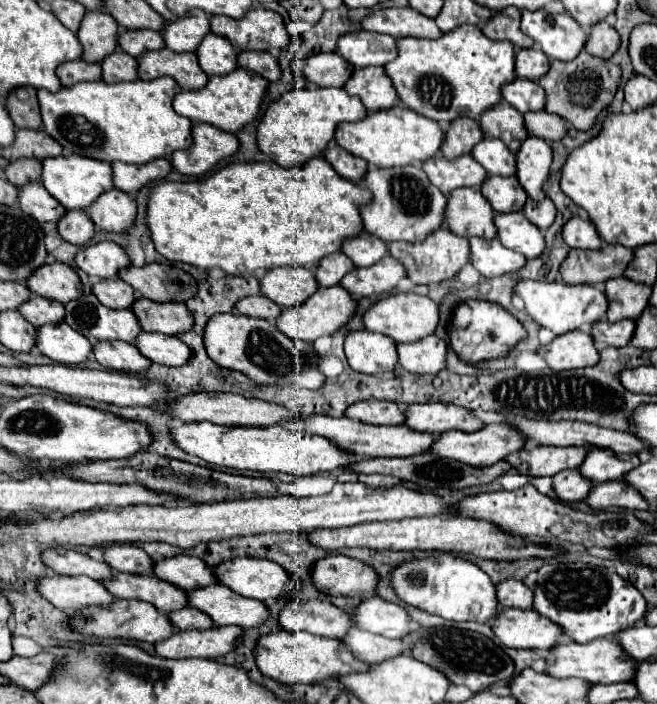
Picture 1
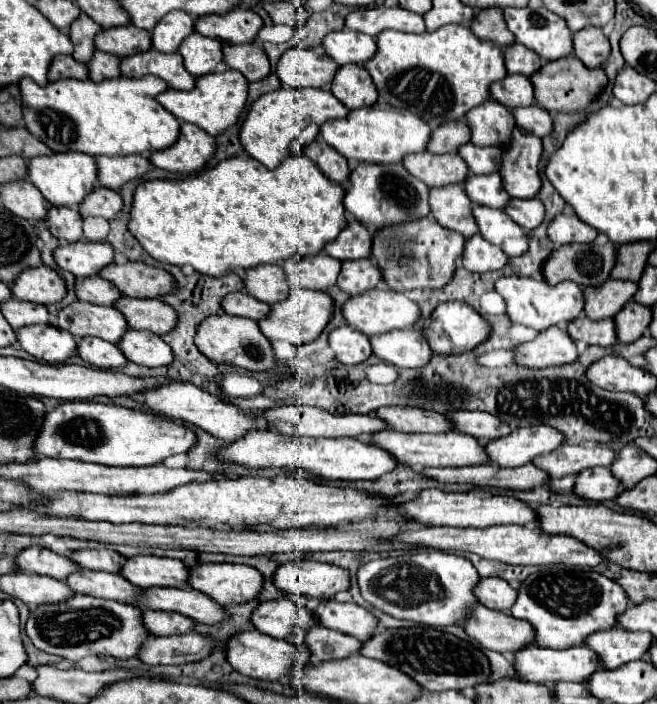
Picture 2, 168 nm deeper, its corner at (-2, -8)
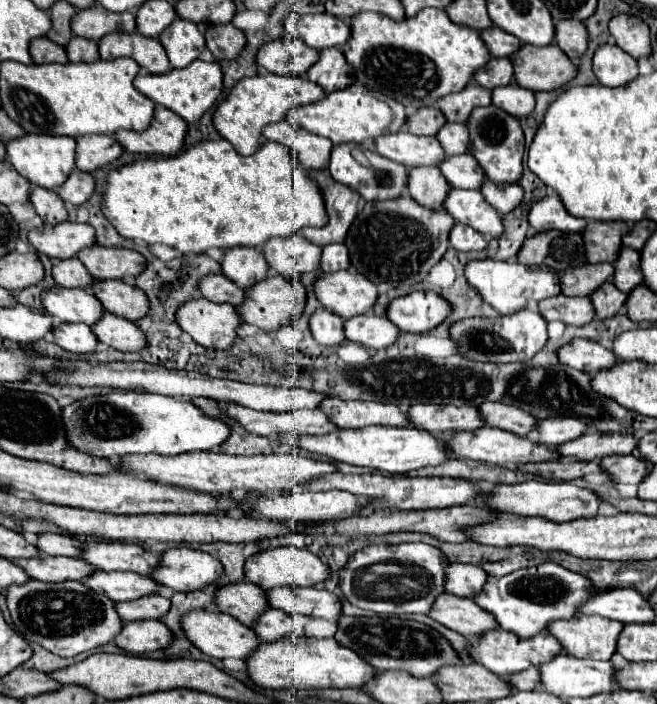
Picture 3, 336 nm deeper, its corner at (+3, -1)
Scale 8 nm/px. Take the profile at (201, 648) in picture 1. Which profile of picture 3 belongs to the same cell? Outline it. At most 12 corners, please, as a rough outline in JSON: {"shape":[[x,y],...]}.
{"shape":[[162,621],[124,623],[114,643],[130,655],[166,649],[174,635]]}

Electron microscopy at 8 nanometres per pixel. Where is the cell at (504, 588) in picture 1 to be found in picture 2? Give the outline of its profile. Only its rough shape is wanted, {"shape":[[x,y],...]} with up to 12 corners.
{"shape":[[503,578],[479,580],[475,598],[491,610],[509,610],[517,592]]}

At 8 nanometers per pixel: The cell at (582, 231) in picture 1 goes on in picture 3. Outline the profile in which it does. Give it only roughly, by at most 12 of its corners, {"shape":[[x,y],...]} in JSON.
{"shape":[[558,195],[536,201],[528,221],[538,233],[582,233],[586,221],[566,213]]}

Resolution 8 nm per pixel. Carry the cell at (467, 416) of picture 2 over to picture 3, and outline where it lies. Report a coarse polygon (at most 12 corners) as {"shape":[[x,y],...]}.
{"shape":[[486,401],[478,413],[486,425],[528,437],[534,419],[514,405]]}

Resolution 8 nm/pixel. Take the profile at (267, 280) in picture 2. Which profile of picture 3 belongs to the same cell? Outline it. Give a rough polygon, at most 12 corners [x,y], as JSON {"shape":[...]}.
{"shape":[[258,249],[224,251],[222,271],[242,289],[268,277]]}

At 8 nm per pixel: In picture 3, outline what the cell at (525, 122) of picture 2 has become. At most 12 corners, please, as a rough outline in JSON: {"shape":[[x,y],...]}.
{"shape":[[520,85],[492,91],[492,103],[522,119],[534,111],[536,97]]}

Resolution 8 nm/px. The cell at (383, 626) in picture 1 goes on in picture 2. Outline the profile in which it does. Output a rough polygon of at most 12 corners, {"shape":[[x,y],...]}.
{"shape":[[319,602],[325,628],[369,640],[377,618],[355,602]]}

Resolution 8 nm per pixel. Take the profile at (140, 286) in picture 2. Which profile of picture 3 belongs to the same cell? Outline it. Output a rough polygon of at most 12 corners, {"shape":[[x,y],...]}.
{"shape":[[94,245],[78,259],[98,281],[134,279],[146,259]]}

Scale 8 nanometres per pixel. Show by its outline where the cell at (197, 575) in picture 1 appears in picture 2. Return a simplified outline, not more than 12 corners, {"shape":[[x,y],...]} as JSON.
{"shape":[[127,558],[119,574],[139,588],[187,586],[181,560]]}

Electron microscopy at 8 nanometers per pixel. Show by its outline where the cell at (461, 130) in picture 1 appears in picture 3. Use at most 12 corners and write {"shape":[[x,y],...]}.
{"shape":[[438,107],[418,109],[406,129],[414,135],[436,135],[446,125]]}

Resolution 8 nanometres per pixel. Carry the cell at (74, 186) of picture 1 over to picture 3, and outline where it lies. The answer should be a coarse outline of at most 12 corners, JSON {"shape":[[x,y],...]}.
{"shape":[[26,135],[6,145],[32,185],[56,191],[76,171],[76,141]]}

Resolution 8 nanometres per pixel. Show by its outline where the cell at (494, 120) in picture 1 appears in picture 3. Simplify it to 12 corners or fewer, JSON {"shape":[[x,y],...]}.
{"shape":[[472,81],[438,107],[450,123],[466,125],[476,107],[492,103],[492,91]]}

